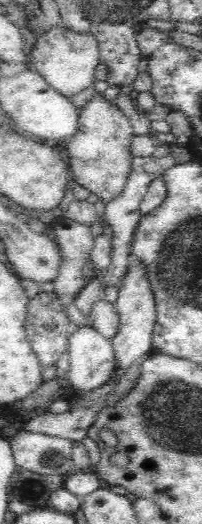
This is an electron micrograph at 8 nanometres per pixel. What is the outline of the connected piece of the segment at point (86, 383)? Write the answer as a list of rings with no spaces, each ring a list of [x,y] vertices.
[[[80,327],[69,336],[69,343],[68,382],[73,386],[73,389],[82,393],[92,393],[92,391],[104,389],[105,386],[113,385],[116,379],[124,374],[125,368],[120,367],[120,363],[117,361],[112,340],[105,339],[95,328]]]

